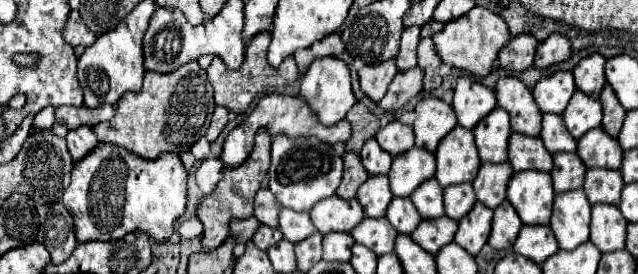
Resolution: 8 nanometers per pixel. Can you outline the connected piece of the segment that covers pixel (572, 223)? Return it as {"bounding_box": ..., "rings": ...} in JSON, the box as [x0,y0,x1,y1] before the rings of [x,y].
{"bounding_box":[551,190,591,250],"rings":[[[571,190],[555,194],[551,230],[559,242],[559,248],[573,250],[581,242],[589,240],[591,204],[583,190]]]}

